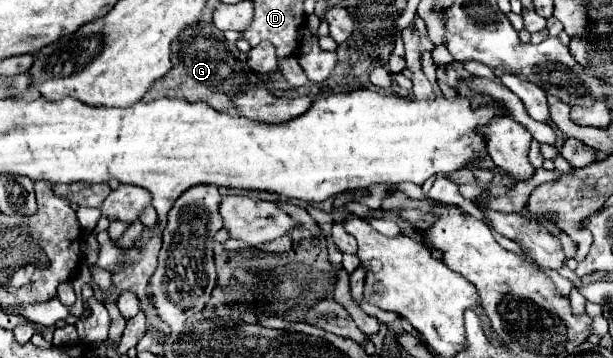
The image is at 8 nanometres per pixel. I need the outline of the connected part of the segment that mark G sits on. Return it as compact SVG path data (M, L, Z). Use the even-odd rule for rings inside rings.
M191 26L183 30L175 46L171 46L171 72L159 78L141 100L149 102L167 96L187 102L205 102L211 104L217 112L225 112L229 116L243 114L249 120L259 120L267 124L289 122L311 108L313 100L309 96L277 96L275 92L267 90L267 86L261 80L257 84L257 74L247 72L245 56L239 54L239 50L229 42L223 42L217 48L217 36L223 36L223 32L215 26Z

